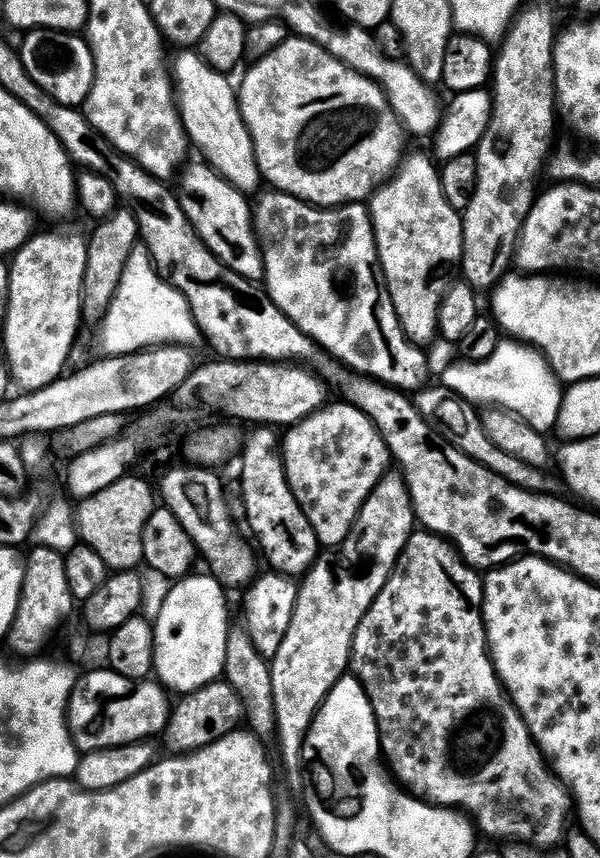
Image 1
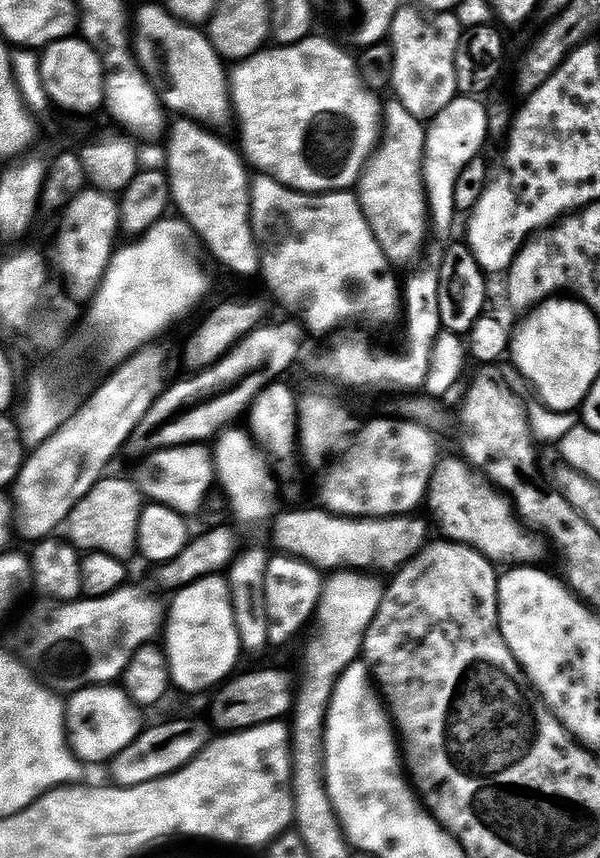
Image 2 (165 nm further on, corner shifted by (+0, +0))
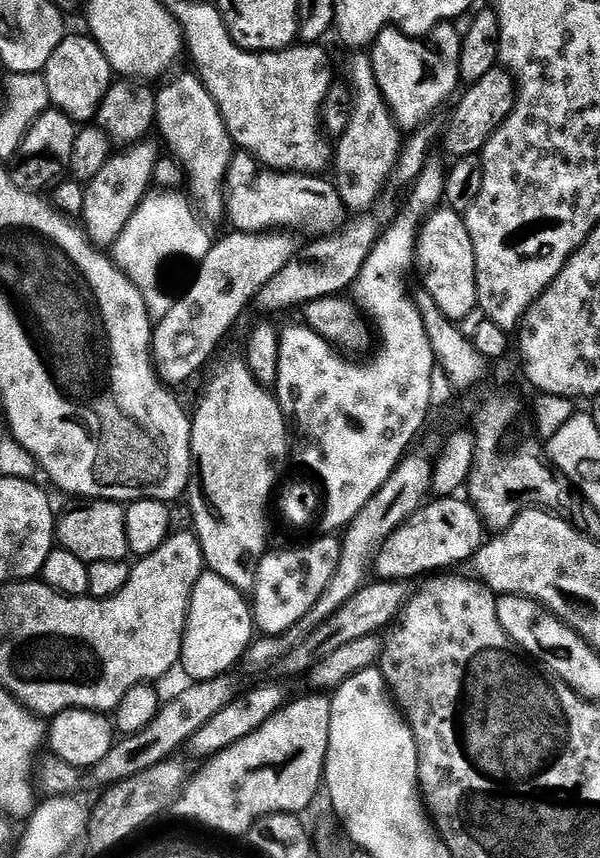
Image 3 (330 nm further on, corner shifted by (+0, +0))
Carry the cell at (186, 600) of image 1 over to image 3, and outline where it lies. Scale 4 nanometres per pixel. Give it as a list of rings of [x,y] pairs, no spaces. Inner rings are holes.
[[[205,571],[198,578],[188,607],[188,621],[184,626],[184,641],[180,651],[180,664],[189,681],[214,679],[231,673],[235,664],[245,659],[254,643],[254,608],[249,597],[239,592],[226,578]]]

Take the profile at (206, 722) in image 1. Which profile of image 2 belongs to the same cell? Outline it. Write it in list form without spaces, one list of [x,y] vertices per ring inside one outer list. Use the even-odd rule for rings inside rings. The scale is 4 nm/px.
[[[260,668],[257,672],[246,672],[239,676],[229,679],[215,693],[217,696],[212,704],[211,723],[216,723],[223,733],[242,732],[259,724],[275,724],[283,721],[295,709],[298,680],[296,682],[290,673],[279,672],[276,668]]]

